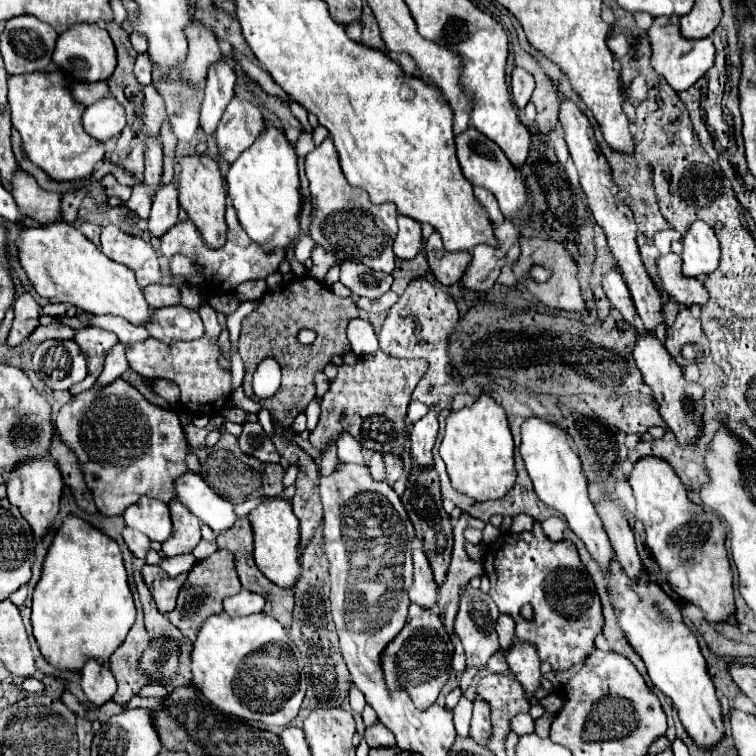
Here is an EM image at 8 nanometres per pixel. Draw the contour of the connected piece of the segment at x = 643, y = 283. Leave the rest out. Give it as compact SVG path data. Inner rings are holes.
M564 101L564 103L560 103L560 123L566 131L568 151L572 155L572 161L574 161L578 173L580 173L580 183L582 183L582 189L586 193L588 207L590 207L596 223L604 229L604 233L608 237L610 251L618 261L620 273L622 273L622 277L630 289L634 307L636 307L640 319L644 321L644 327L648 331L654 331L654 327L658 323L662 323L662 301L660 301L660 293L656 291L652 279L648 277L648 273L640 261L638 245L636 245L636 221L632 217L632 211L628 207L624 207L624 201L620 199L622 195L612 181L608 161L598 149L598 143L594 139L594 131L590 127L590 121L586 119L586 115L572 101Z

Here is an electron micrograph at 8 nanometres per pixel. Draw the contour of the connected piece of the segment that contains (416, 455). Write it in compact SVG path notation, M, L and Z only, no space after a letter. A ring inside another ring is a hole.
M430 409L420 421L414 423L410 431L410 449L414 465L432 465L432 447L438 435L438 417Z

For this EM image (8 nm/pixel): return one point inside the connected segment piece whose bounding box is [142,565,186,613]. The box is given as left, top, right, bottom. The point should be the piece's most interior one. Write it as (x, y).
(164, 589)

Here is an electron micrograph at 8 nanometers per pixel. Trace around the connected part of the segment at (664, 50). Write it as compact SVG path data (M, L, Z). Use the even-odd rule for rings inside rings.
M656 17L654 25L648 29L650 45L652 45L652 67L656 73L662 73L662 77L668 81L668 85L680 93L692 87L712 65L714 65L714 45L712 39L700 39L700 41L686 41L680 33L678 17Z

